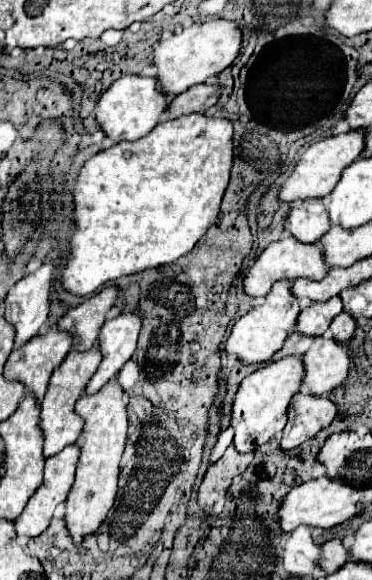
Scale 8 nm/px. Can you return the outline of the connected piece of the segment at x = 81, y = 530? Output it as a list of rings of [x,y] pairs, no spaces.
[[[117,379],[107,381],[97,393],[83,395],[77,401],[77,413],[85,419],[83,427],[83,445],[81,457],[77,463],[75,483],[67,497],[67,529],[75,543],[79,543],[85,535],[95,533],[105,519],[117,497],[117,477],[119,477],[119,459],[123,455],[125,439],[127,439],[127,401],[129,395],[123,391]]]

